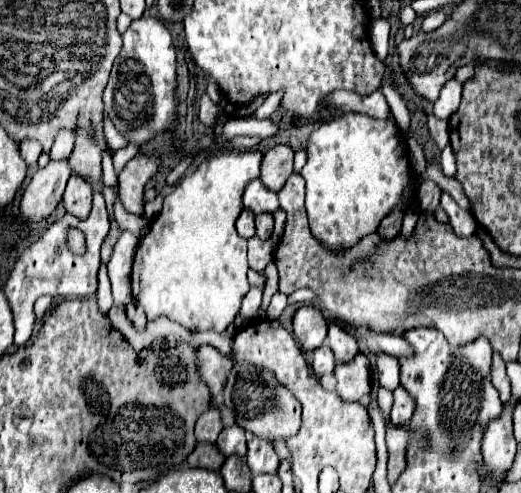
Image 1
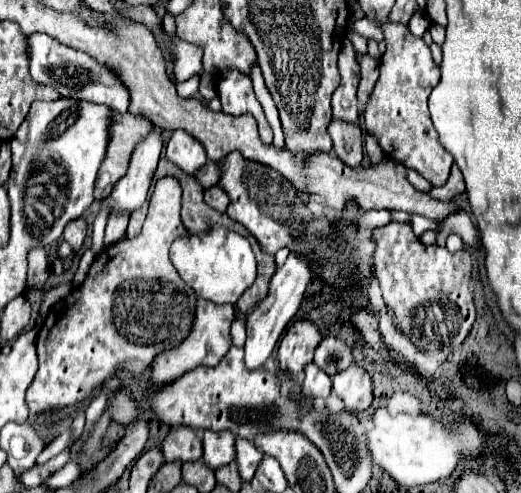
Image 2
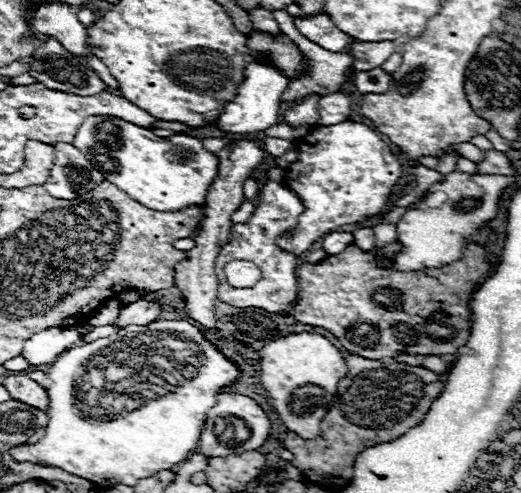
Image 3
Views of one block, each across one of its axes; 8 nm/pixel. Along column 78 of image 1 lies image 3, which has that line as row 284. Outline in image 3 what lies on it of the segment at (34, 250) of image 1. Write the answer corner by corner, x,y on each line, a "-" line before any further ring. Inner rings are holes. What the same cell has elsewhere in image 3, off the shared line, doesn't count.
266,182
262,186
254,214
250,216
250,220
246,224
232,226
228,244
224,244
224,248
220,248
220,252
216,256
214,268
216,268
216,276
218,276
218,300
222,300
224,304
234,306
234,308
262,308
266,312
282,312
296,302
296,298
298,298
296,270
300,266
300,258
292,252
280,250
276,246
276,238
280,234
296,228
296,222
298,222
298,216
302,214
302,210
304,210
304,206
302,206
300,198
294,192
290,192
282,182
-
228,260
254,262
262,270
262,280
258,280
256,286
244,288
244,290
230,286
224,276
224,266
228,264

